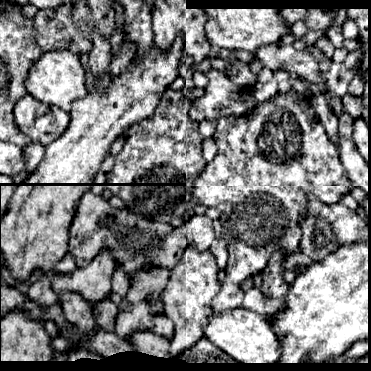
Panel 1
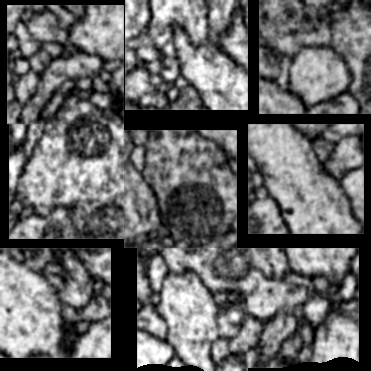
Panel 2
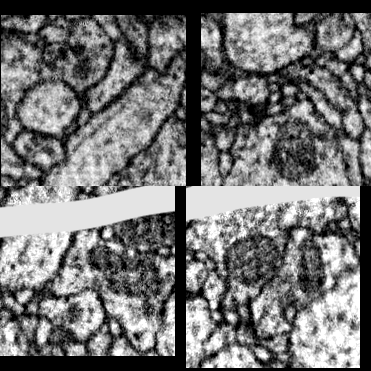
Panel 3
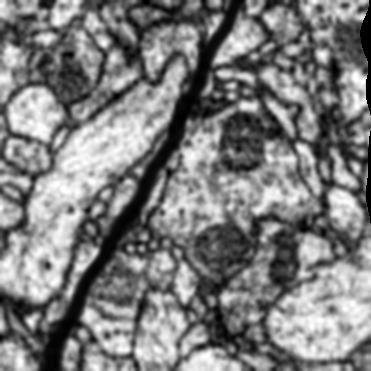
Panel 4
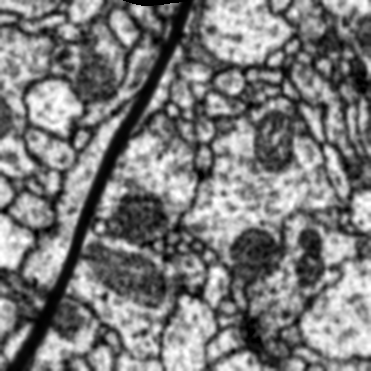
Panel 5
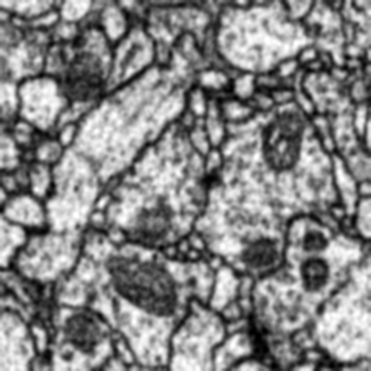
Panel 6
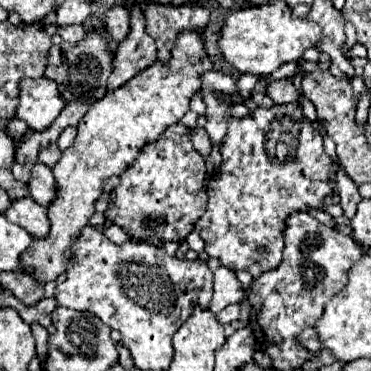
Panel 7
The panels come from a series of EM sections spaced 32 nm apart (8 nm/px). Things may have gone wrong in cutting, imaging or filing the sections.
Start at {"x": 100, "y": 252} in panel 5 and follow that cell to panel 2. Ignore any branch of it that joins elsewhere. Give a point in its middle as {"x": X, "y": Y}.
{"x": 247, "y": 262}

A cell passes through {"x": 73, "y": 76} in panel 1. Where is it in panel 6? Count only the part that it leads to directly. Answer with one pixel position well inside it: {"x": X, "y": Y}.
{"x": 42, "y": 100}

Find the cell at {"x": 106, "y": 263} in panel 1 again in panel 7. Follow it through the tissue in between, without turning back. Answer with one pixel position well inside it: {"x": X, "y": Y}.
{"x": 81, "y": 352}

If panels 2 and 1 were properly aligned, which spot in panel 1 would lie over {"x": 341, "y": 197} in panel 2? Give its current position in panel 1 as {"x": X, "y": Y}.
{"x": 18, "y": 197}

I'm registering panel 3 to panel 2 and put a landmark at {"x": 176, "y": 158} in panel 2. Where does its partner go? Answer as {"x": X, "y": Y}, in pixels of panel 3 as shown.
{"x": 173, "y": 168}

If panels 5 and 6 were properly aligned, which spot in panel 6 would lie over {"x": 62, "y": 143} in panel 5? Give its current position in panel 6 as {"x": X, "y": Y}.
{"x": 50, "y": 137}

